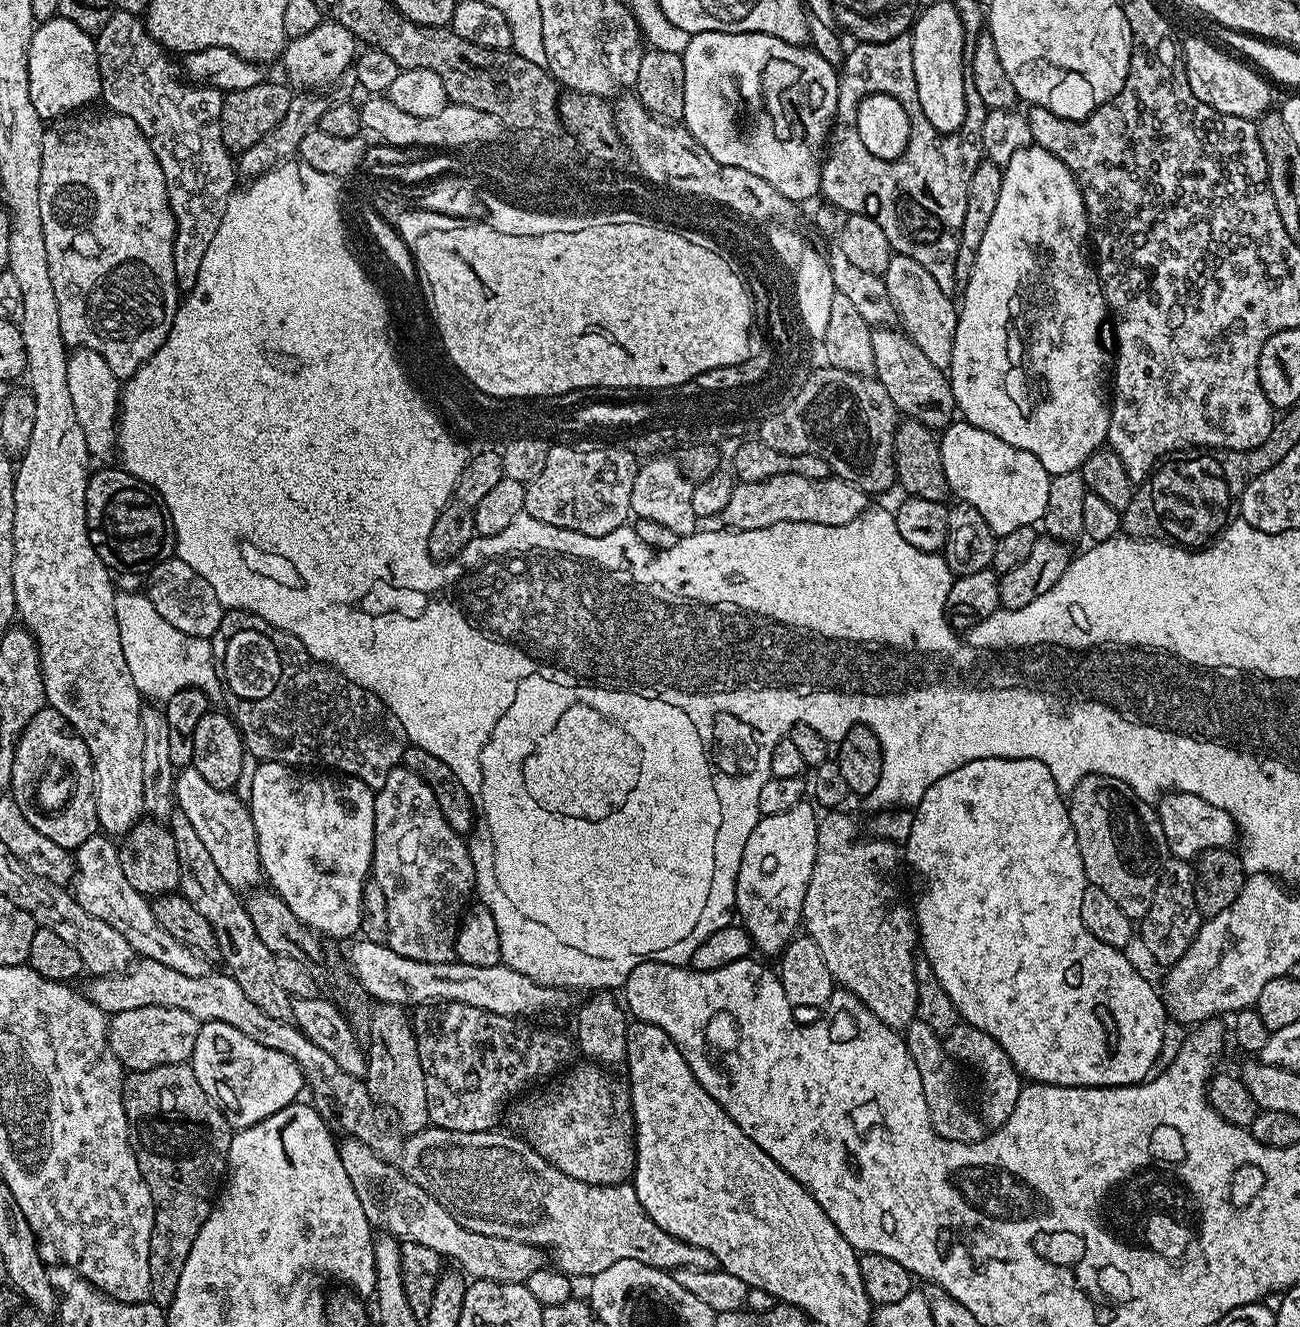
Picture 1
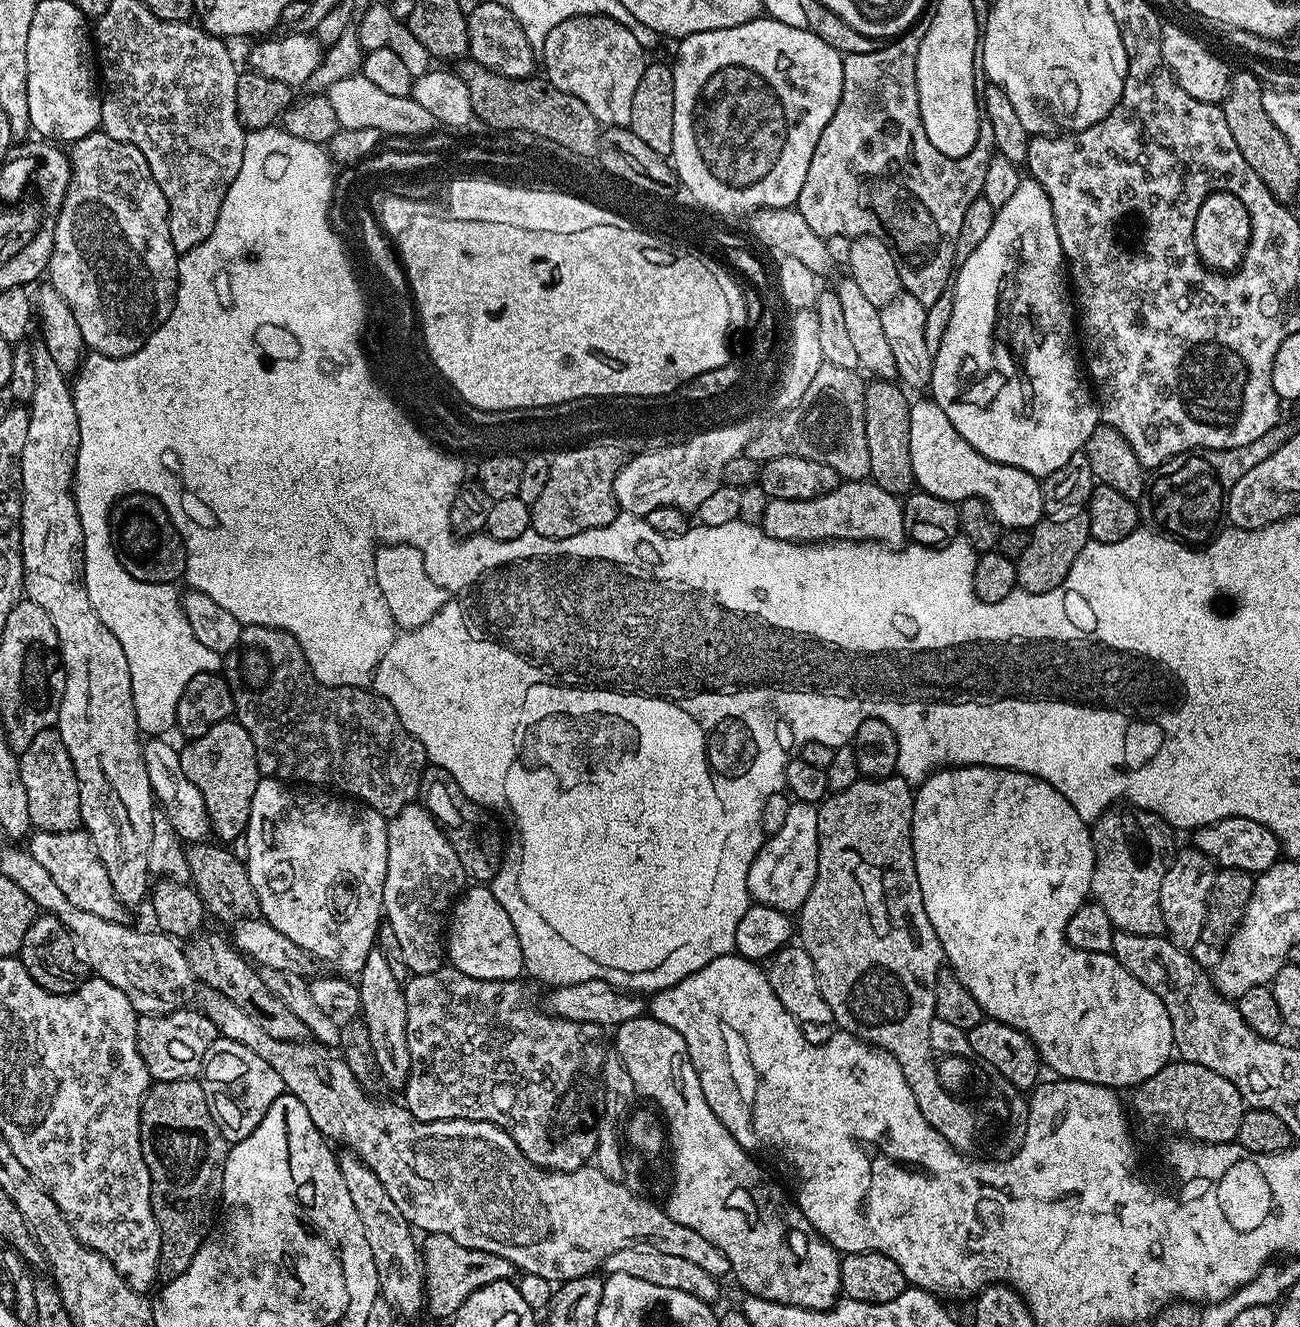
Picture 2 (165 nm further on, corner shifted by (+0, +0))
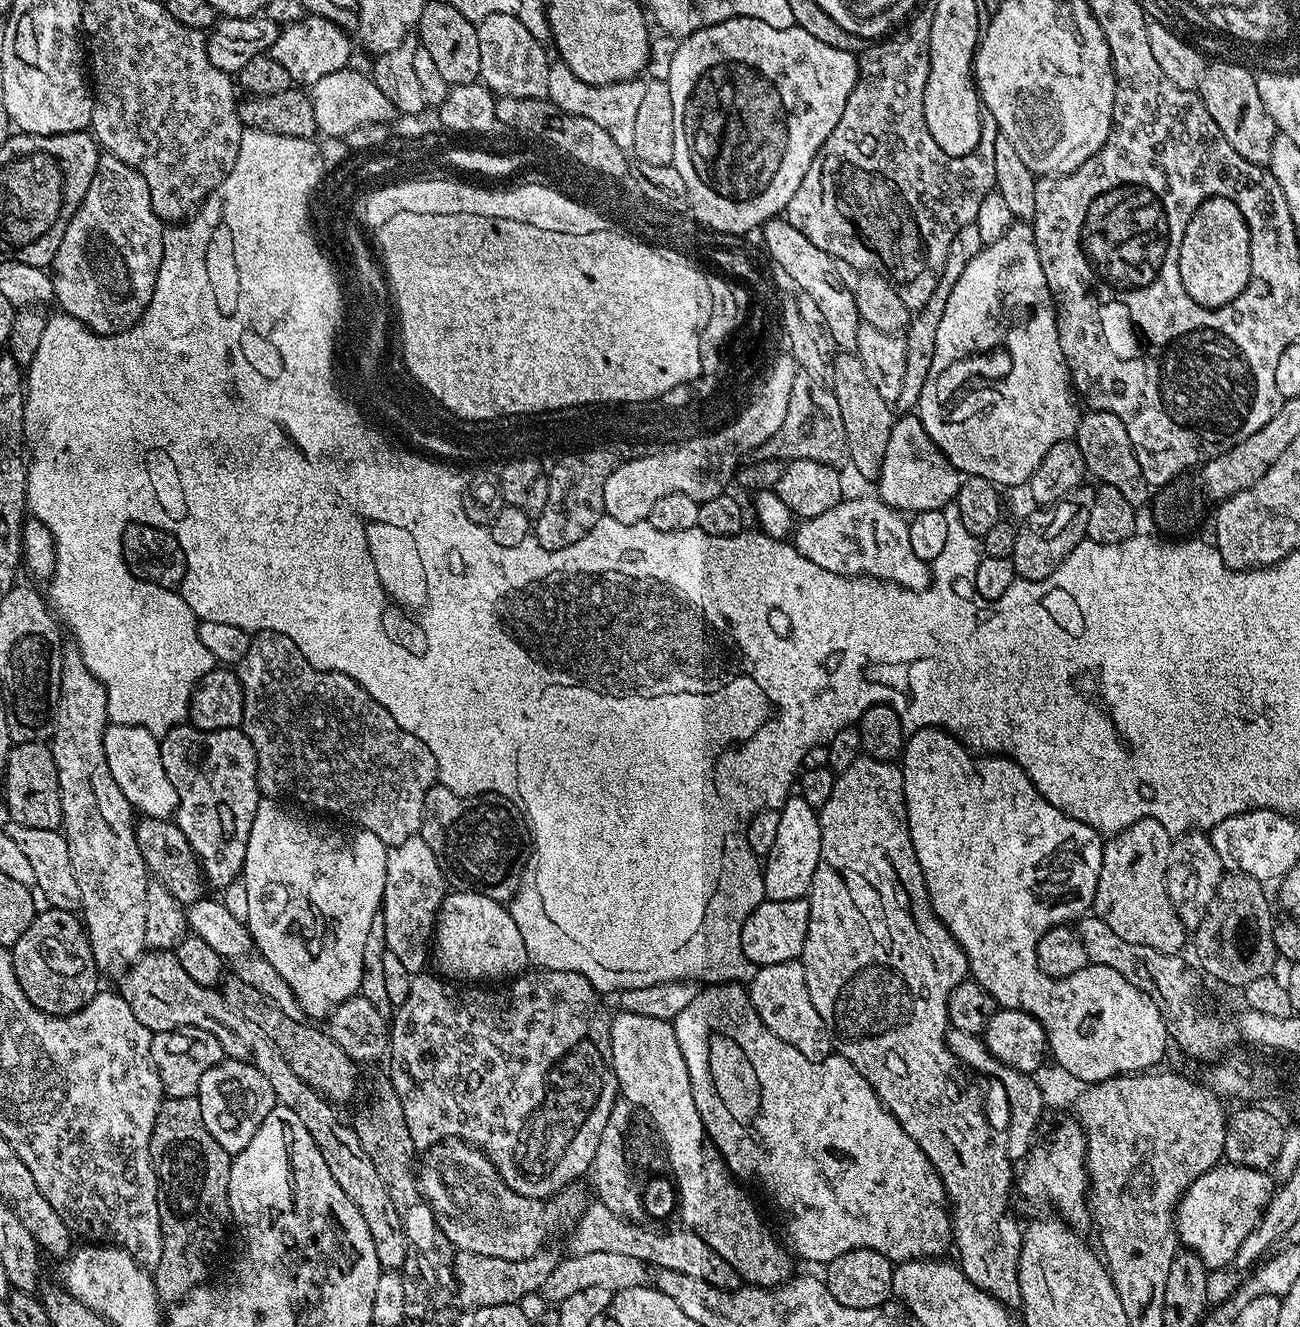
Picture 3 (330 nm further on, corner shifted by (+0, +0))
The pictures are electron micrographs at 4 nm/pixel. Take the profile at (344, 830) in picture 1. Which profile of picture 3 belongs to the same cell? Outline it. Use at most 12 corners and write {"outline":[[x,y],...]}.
{"outline":[[261,799],[255,951],[324,1022],[360,991],[389,849]]}

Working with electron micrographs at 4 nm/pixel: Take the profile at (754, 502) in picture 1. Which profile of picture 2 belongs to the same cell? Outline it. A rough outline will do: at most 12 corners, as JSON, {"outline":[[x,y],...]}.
{"outline":[[864,486],[809,500],[769,499],[764,535],[797,542],[868,540]]}

